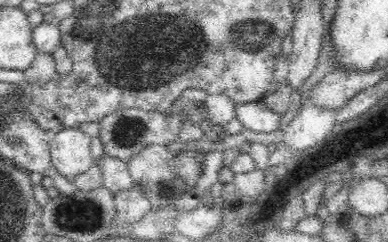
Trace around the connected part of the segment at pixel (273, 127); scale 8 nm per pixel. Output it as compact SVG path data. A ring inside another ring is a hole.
M261 100L236 105L236 121L255 133L268 135L277 131L281 125L281 118L281 115L268 109Z

